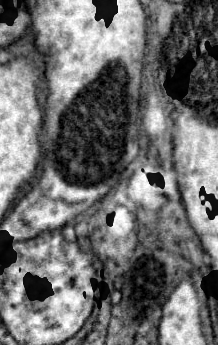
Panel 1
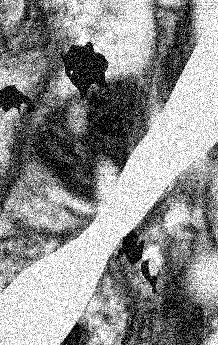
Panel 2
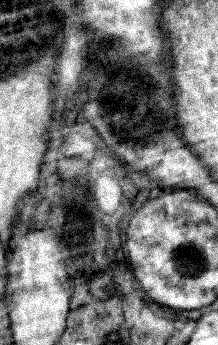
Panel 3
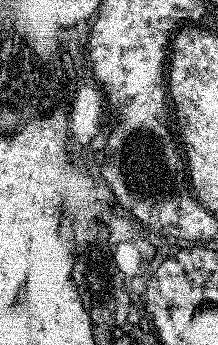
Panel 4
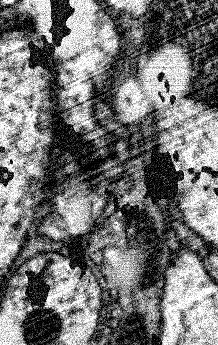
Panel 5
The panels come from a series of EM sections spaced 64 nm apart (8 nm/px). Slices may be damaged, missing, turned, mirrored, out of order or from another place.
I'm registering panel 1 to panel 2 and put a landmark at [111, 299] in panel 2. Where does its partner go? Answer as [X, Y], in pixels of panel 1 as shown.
[77, 263]

